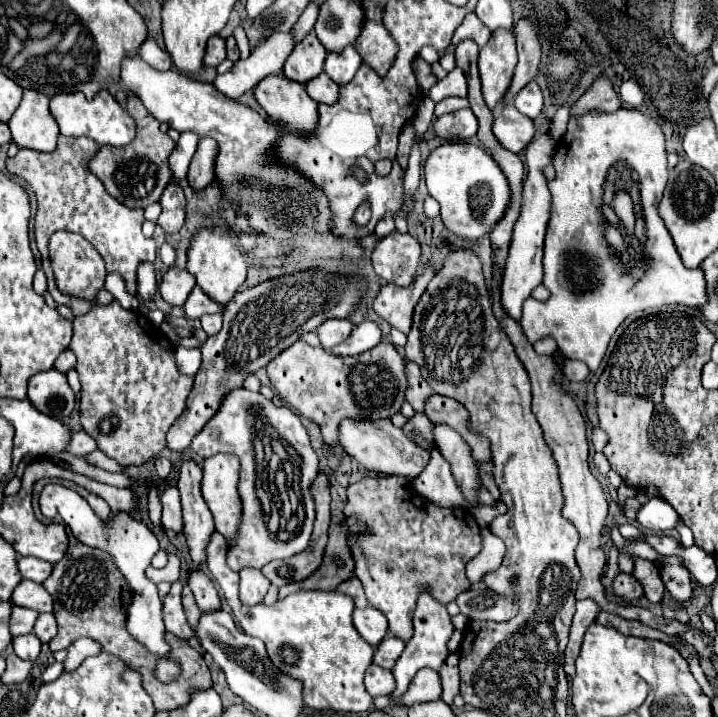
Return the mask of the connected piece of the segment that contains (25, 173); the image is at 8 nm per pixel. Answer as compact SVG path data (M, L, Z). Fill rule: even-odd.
M58 138L58 146L54 152L44 154L36 150L20 148L14 158L8 158L8 172L28 180L38 196L38 212L36 212L36 242L42 252L42 268L46 274L52 272L48 240L58 230L78 232L84 236L104 258L108 272L120 272L126 280L128 292L136 294L136 268L144 260L154 260L154 240L142 234L144 212L130 210L124 204L116 202L102 186L102 182L90 174L86 162L98 144L90 138Z

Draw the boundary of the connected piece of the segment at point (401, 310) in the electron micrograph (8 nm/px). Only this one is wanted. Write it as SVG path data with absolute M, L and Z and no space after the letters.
M430 260L424 268L422 274L416 276L414 284L406 288L398 288L396 284L384 284L374 300L374 312L384 318L390 326L398 328L400 332L408 332L412 326L412 312L420 296L424 294L428 282L434 278L434 262Z

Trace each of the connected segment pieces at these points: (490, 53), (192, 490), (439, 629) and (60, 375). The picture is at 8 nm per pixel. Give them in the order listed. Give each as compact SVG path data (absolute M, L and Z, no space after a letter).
M494 30L480 50L478 70L482 78L482 96L492 110L504 98L516 66L516 40L510 30Z
M182 460L180 476L176 482L182 498L182 514L184 514L184 532L188 538L188 548L192 560L202 564L206 560L206 542L214 532L212 514L206 508L206 500L202 496L202 468L194 460Z
M422 594L420 598L418 598L418 606L416 606L416 610L414 610L414 636L412 636L412 640L406 644L406 648L404 648L404 652L400 654L400 658L396 660L396 666L394 666L394 678L396 678L396 690L394 690L394 698L400 698L404 692L406 692L406 688L408 688L408 684L410 684L410 680L414 678L414 674L420 670L420 668L434 668L434 670L440 670L442 668L442 664L444 664L444 660L448 658L448 640L450 640L450 636L452 636L452 632L454 632L454 624L452 624L452 620L450 620L450 616L448 616L448 612L446 612L446 608L440 604L440 602L436 602L436 600L432 600L432 596L428 594Z
M56 368L38 372L28 380L28 400L42 414L54 416L62 422L72 414L76 406L76 396L66 382L66 374Z

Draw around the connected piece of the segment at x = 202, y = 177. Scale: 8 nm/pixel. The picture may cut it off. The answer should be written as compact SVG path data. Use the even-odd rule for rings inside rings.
M202 138L194 154L194 160L190 162L190 170L188 170L188 182L194 190L202 190L214 180L214 156L216 154L218 154L218 142L210 138Z

